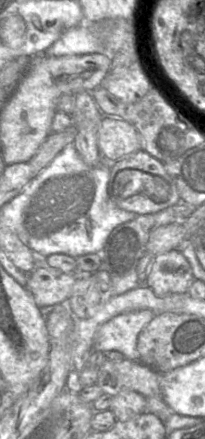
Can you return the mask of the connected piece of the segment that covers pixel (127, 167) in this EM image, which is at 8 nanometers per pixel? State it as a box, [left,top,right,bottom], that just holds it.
[108,149,181,214]

